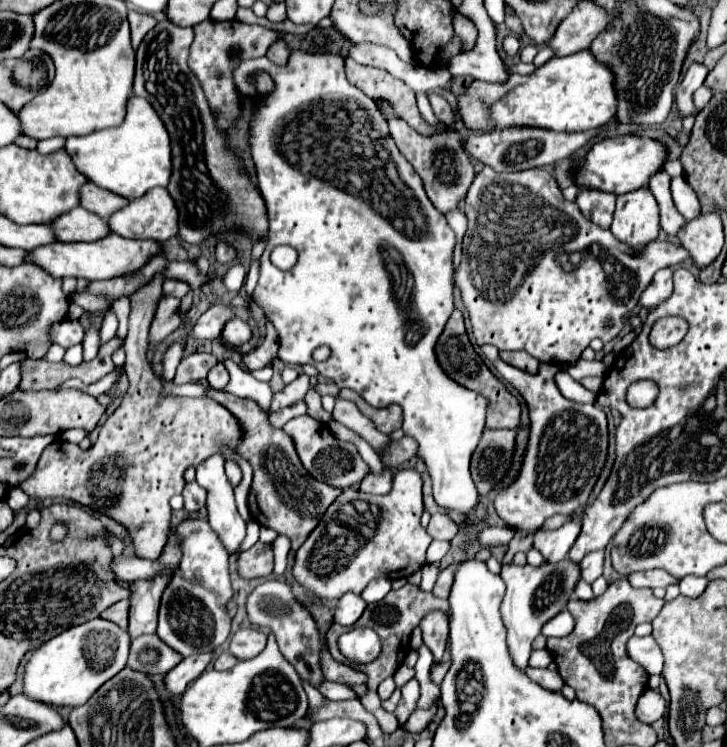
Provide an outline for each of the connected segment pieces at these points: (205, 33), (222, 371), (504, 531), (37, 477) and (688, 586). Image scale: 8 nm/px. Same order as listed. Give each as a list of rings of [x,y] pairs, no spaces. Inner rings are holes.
[[[207,18],[201,24],[195,24],[193,30],[195,30],[195,40],[191,44],[189,68],[191,68],[191,72],[195,72],[199,84],[205,92],[205,98],[211,106],[211,112],[215,114],[217,130],[221,134],[225,134],[229,128],[235,126],[235,122],[239,118],[241,104],[243,104],[243,100],[247,100],[247,96],[243,96],[239,92],[239,88],[235,86],[233,70],[241,64],[241,60],[265,56],[269,46],[273,42],[277,42],[281,38],[281,34],[275,30],[267,30],[263,26],[257,26],[257,24],[243,24],[239,20],[213,22],[213,18]]]
[[[217,362],[217,366],[213,366],[213,370],[207,376],[207,382],[209,382],[211,388],[217,388],[217,390],[221,390],[221,388],[227,386],[229,372],[227,372],[227,368],[225,368],[223,362]]]
[[[487,528],[487,530],[481,530],[477,538],[479,542],[493,542],[493,546],[501,546],[501,544],[509,544],[513,534],[515,532],[511,528]]]
[[[157,274],[147,286],[141,286],[135,296],[131,296],[131,314],[129,314],[129,334],[125,338],[125,372],[129,378],[129,390],[121,402],[121,406],[107,418],[103,424],[97,442],[87,450],[79,452],[77,444],[55,440],[39,458],[39,466],[35,468],[35,474],[23,482],[25,494],[31,498],[69,498],[75,502],[81,502],[83,506],[89,506],[93,510],[99,510],[101,514],[115,518],[121,522],[135,544],[135,554],[139,558],[155,560],[159,558],[169,532],[171,532],[171,506],[169,500],[175,494],[183,492],[185,486],[185,470],[189,466],[199,466],[205,458],[211,454],[217,454],[221,444],[227,442],[231,448],[237,448],[241,440],[241,428],[239,422],[235,422],[233,414],[217,404],[211,398],[183,398],[183,396],[161,396],[161,380],[153,374],[149,362],[147,362],[147,336],[149,326],[153,322],[157,302],[161,298],[161,286],[163,286],[163,274]]]
[[[687,576],[687,578],[683,578],[683,580],[679,582],[681,594],[687,596],[687,598],[697,598],[697,596],[701,596],[701,594],[705,592],[707,584],[709,584],[707,578],[697,578],[697,576]]]

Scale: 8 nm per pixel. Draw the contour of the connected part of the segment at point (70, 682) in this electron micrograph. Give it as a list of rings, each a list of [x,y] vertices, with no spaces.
[[[103,618],[89,620],[61,632],[59,636],[43,642],[43,646],[39,646],[25,664],[25,696],[49,706],[83,706],[107,680],[125,668],[129,642],[131,638],[125,630]]]

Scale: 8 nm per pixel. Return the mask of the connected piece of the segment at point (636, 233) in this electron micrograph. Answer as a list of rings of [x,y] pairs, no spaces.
[[[647,188],[617,196],[611,232],[637,252],[659,234],[659,208]]]

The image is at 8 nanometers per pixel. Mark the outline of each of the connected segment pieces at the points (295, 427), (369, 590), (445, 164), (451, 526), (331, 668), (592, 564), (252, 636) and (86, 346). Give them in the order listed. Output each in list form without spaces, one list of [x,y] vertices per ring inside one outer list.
[[[299,416],[299,418],[293,418],[289,420],[283,430],[293,436],[295,440],[295,446],[297,446],[297,454],[305,466],[305,470],[321,480],[321,482],[327,482],[335,488],[349,488],[349,486],[355,486],[359,484],[367,474],[369,474],[369,466],[365,464],[365,460],[361,458],[359,450],[355,444],[351,442],[343,442],[343,440],[337,440],[331,430],[327,428],[327,424],[311,418],[311,416]]]
[[[379,578],[379,580],[367,584],[367,588],[361,592],[361,598],[365,602],[379,602],[379,600],[383,600],[387,596],[389,590],[391,590],[391,580]]]
[[[391,118],[389,120],[389,132],[391,138],[395,140],[395,146],[399,148],[399,152],[403,152],[403,156],[411,162],[411,166],[415,168],[415,172],[421,176],[425,192],[429,196],[429,200],[433,202],[433,206],[439,212],[449,212],[453,208],[459,206],[459,200],[465,198],[475,172],[473,172],[473,162],[467,156],[467,152],[461,146],[459,140],[459,132],[449,132],[449,134],[437,134],[437,136],[421,136],[417,134],[407,122],[403,122],[401,118]]]
[[[439,512],[439,514],[431,516],[431,522],[427,526],[427,534],[433,540],[447,540],[447,542],[451,542],[455,538],[455,534],[457,534],[457,524],[445,512]]]
[[[327,646],[323,648],[321,670],[323,670],[323,676],[325,676],[327,680],[341,682],[341,684],[363,684],[363,682],[367,680],[367,676],[365,676],[363,672],[357,672],[357,670],[349,668],[347,664],[341,664],[341,662],[333,660],[333,656],[329,654]]]
[[[595,550],[587,554],[581,562],[581,578],[591,584],[601,576],[601,572],[603,572],[603,550]]]
[[[255,628],[237,630],[231,638],[231,654],[235,654],[239,660],[255,658],[257,654],[263,652],[265,646],[267,646],[267,634]]]
[[[87,328],[85,340],[83,340],[83,358],[91,360],[97,356],[101,346],[101,338],[99,338],[99,328]]]

